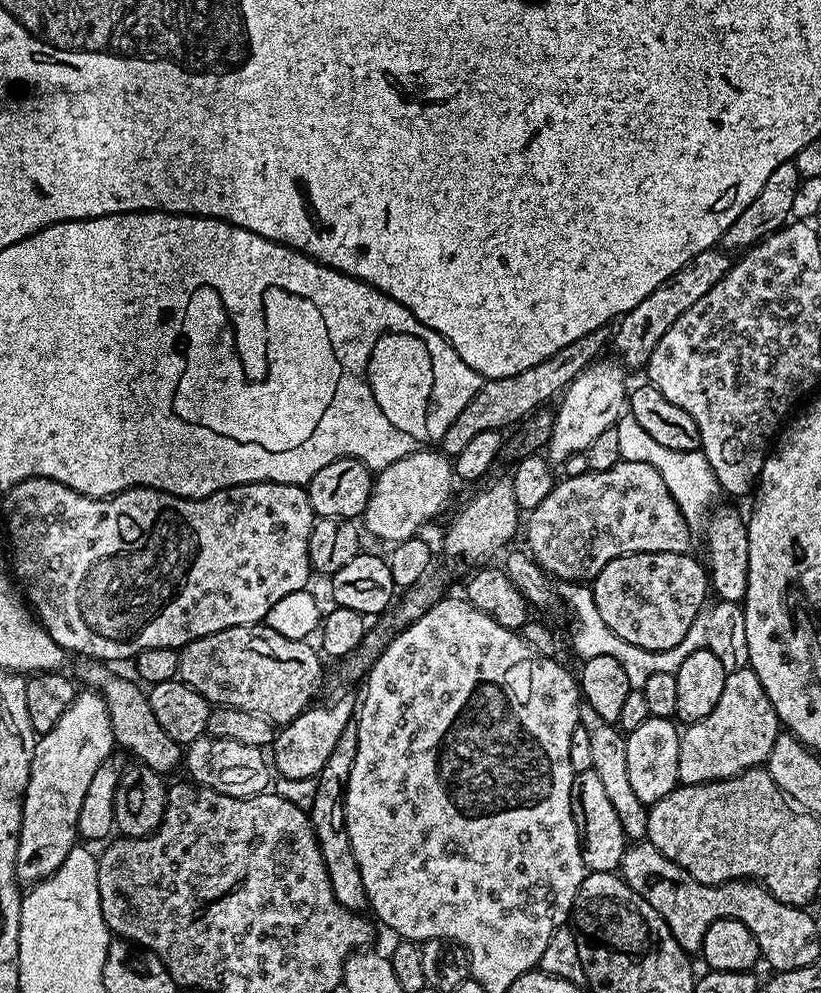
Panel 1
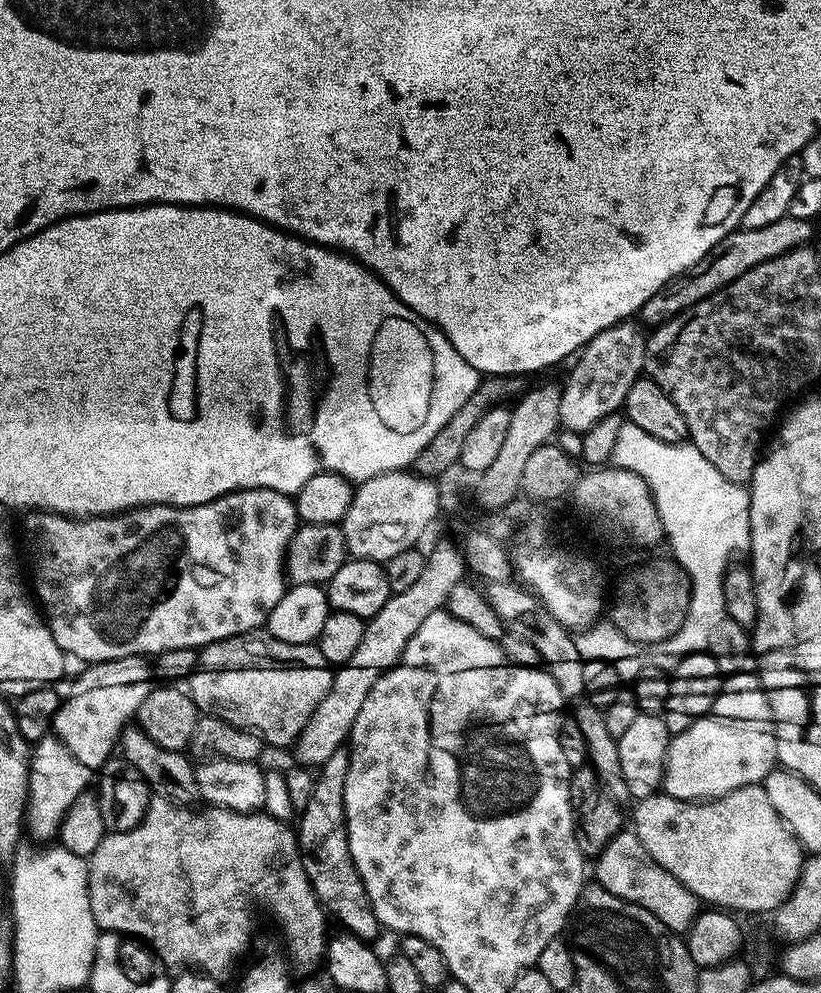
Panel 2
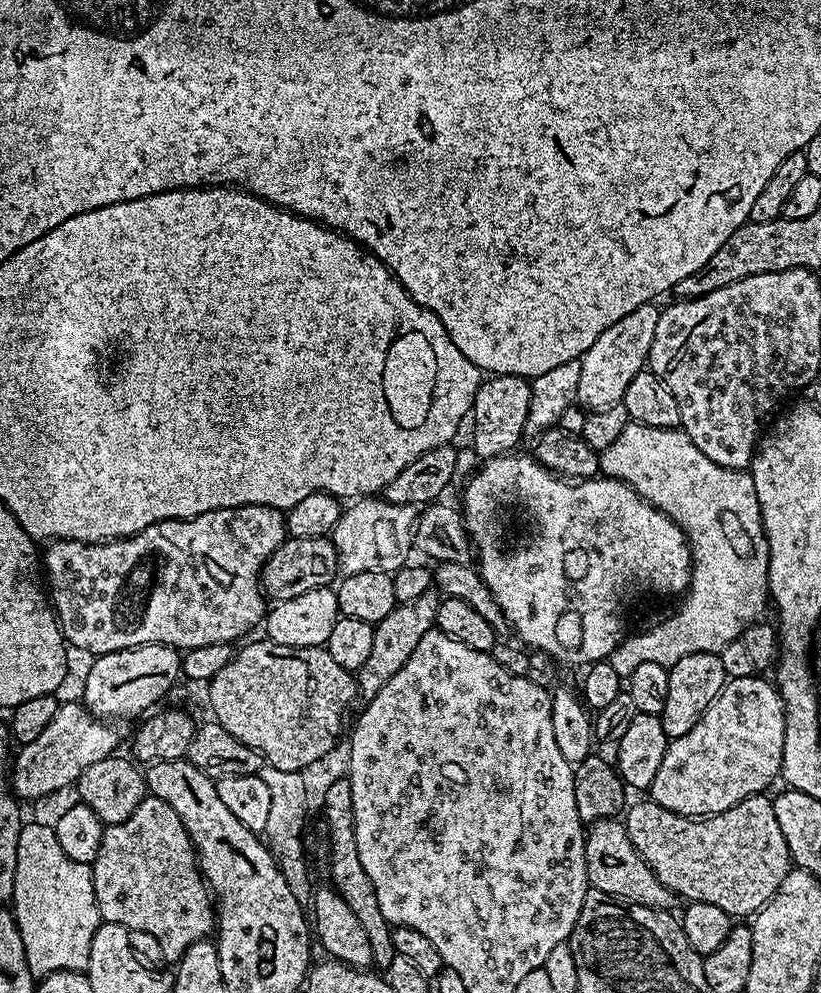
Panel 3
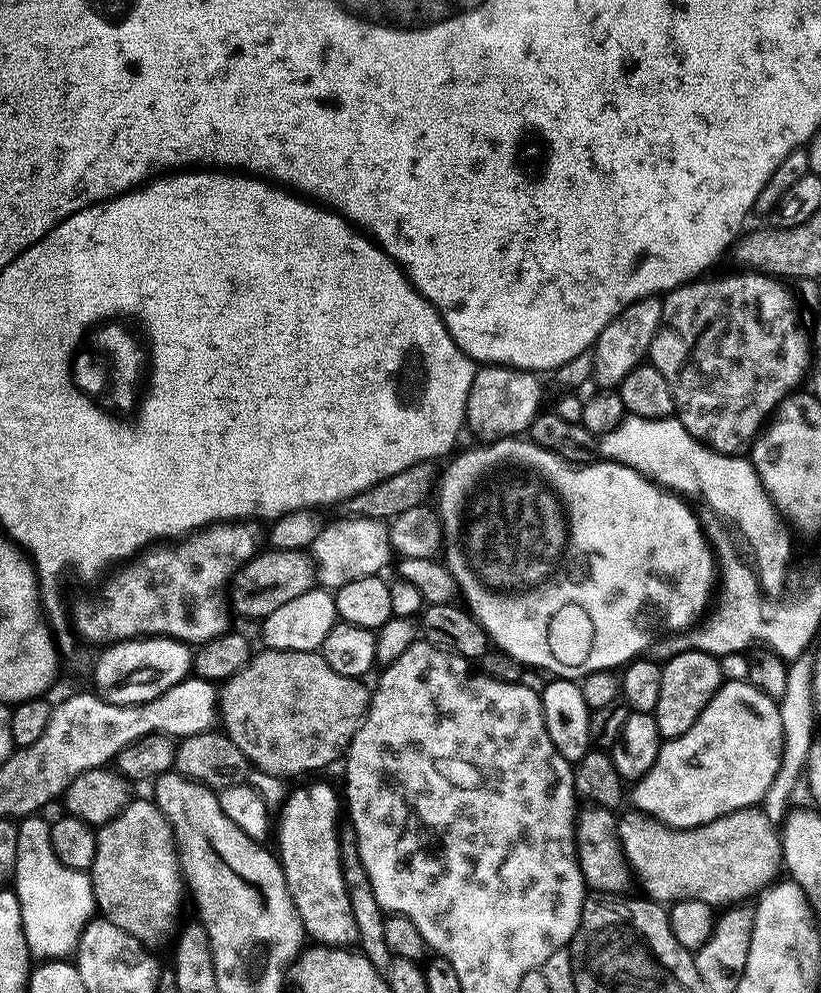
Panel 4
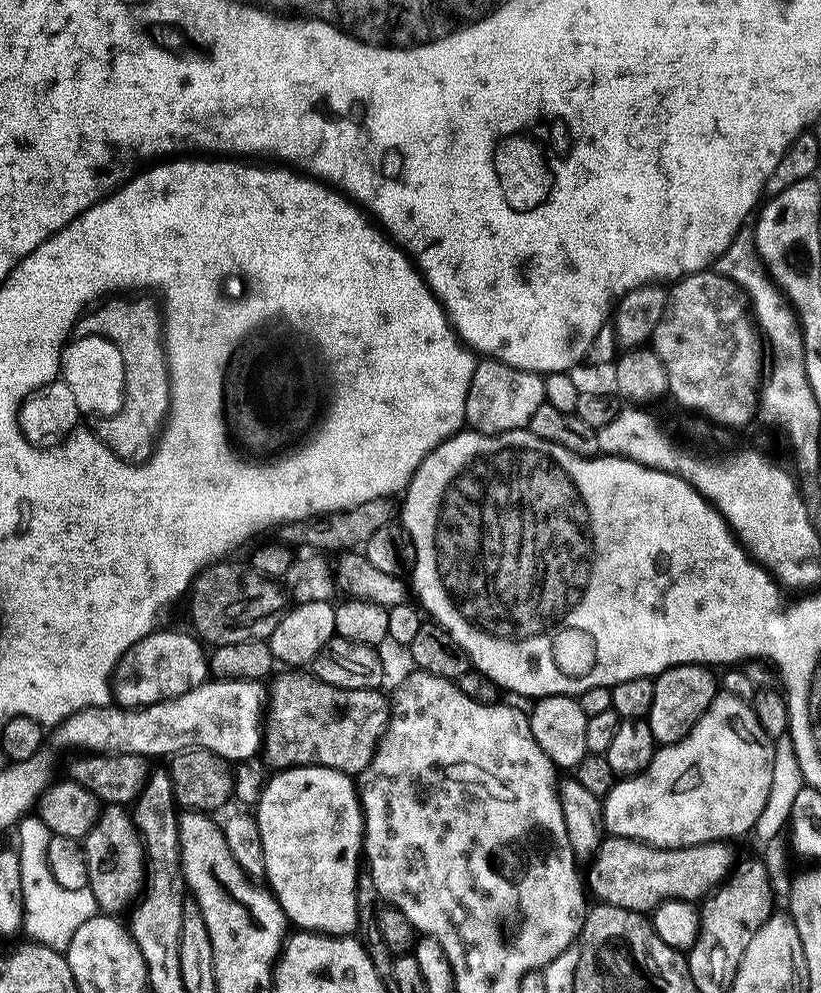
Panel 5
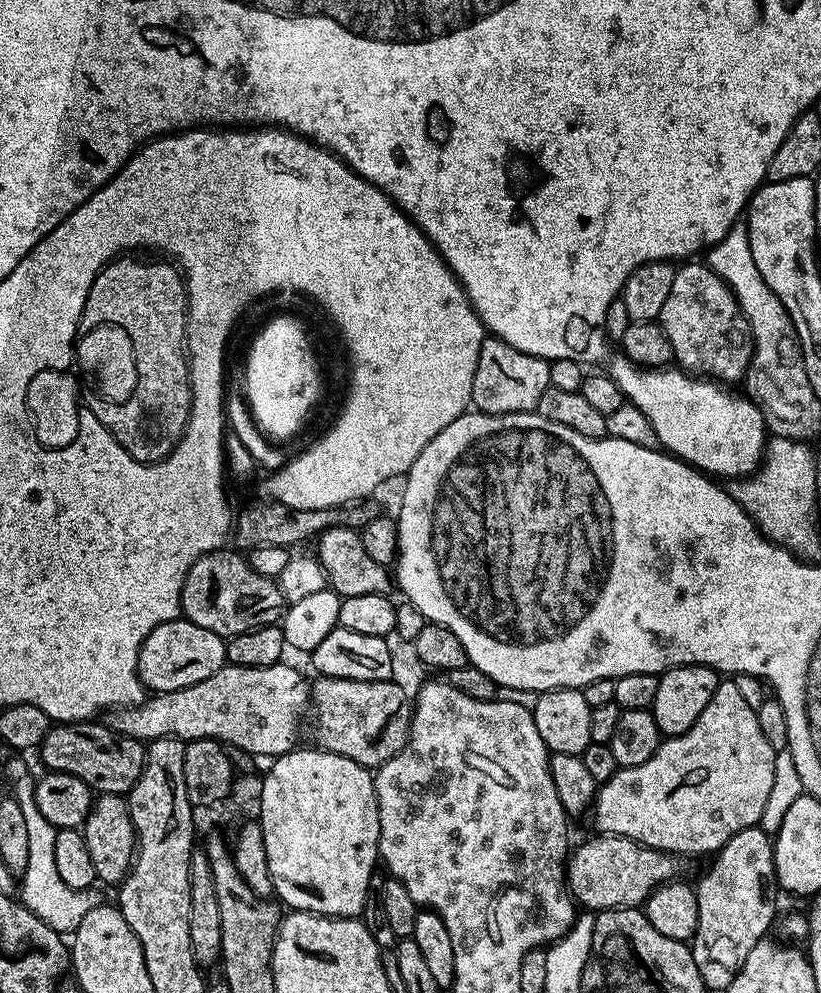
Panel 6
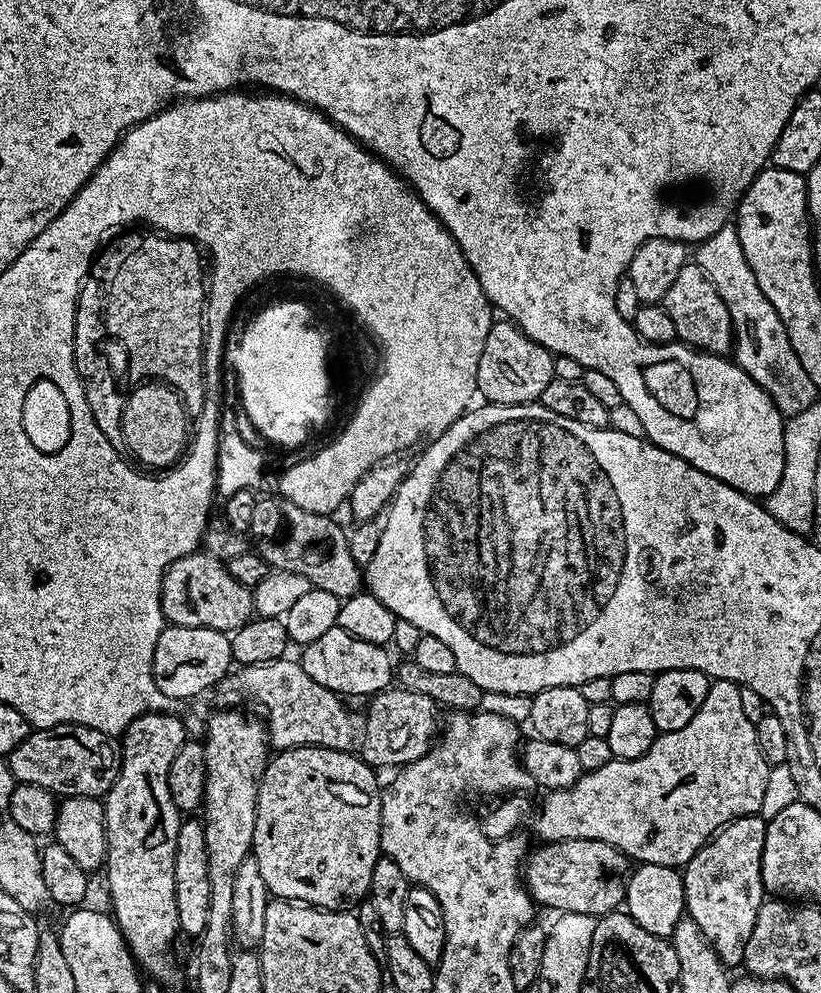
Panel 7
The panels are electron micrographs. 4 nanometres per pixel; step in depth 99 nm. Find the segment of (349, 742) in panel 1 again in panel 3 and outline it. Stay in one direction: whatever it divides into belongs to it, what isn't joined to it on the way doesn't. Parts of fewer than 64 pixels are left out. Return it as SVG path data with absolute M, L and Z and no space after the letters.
M347 777L336 780L329 787L320 810L328 836L328 864L331 878L329 881L331 887L357 915L358 922L361 923L362 930L366 931L369 939L372 963L377 969L383 970L390 966L392 957L396 956L391 934L392 926L382 914L374 884L370 881L366 870L363 869L361 859L358 858L357 836L353 828L353 810L348 807L348 796L351 793Z

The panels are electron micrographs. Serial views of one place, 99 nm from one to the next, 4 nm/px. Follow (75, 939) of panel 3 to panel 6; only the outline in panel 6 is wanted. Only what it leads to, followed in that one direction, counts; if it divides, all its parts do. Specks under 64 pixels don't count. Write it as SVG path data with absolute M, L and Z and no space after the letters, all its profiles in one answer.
M28 808L28 820L22 824L23 843L28 845L28 861L24 867L20 880L20 896L25 908L33 912L37 918L53 931L61 934L75 932L77 926L90 914L90 910L96 907L98 897L95 891L68 888L62 878L58 878L57 867L54 866L54 842L57 829L42 814L38 814L38 808Z

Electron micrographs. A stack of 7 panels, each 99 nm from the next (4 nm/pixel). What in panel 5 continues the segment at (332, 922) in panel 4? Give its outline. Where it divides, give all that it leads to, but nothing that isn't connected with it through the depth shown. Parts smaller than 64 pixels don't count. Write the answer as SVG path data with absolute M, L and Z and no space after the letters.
M312 764L308 768L286 768L267 777L262 791L259 793L254 815L256 825L260 830L262 838L262 850L264 859L262 861L262 872L268 875L267 885L271 888L272 893L276 895L284 911L285 916L297 929L307 930L309 932L318 932L326 936L352 936L357 931L359 924L359 910L356 905L356 880L357 875L362 868L362 845L364 843L364 814L360 811L360 798L358 795L357 785L353 777L346 772L339 772L333 768L320 768Z

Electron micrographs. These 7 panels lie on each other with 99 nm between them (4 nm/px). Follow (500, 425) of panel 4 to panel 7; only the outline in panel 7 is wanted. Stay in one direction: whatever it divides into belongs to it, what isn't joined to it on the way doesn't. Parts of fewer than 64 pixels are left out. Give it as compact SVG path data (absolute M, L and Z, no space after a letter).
M500 318L488 331L482 346L482 358L478 362L476 386L479 395L490 404L530 404L539 401L542 390L550 386L554 378L553 353L547 352L507 318Z

